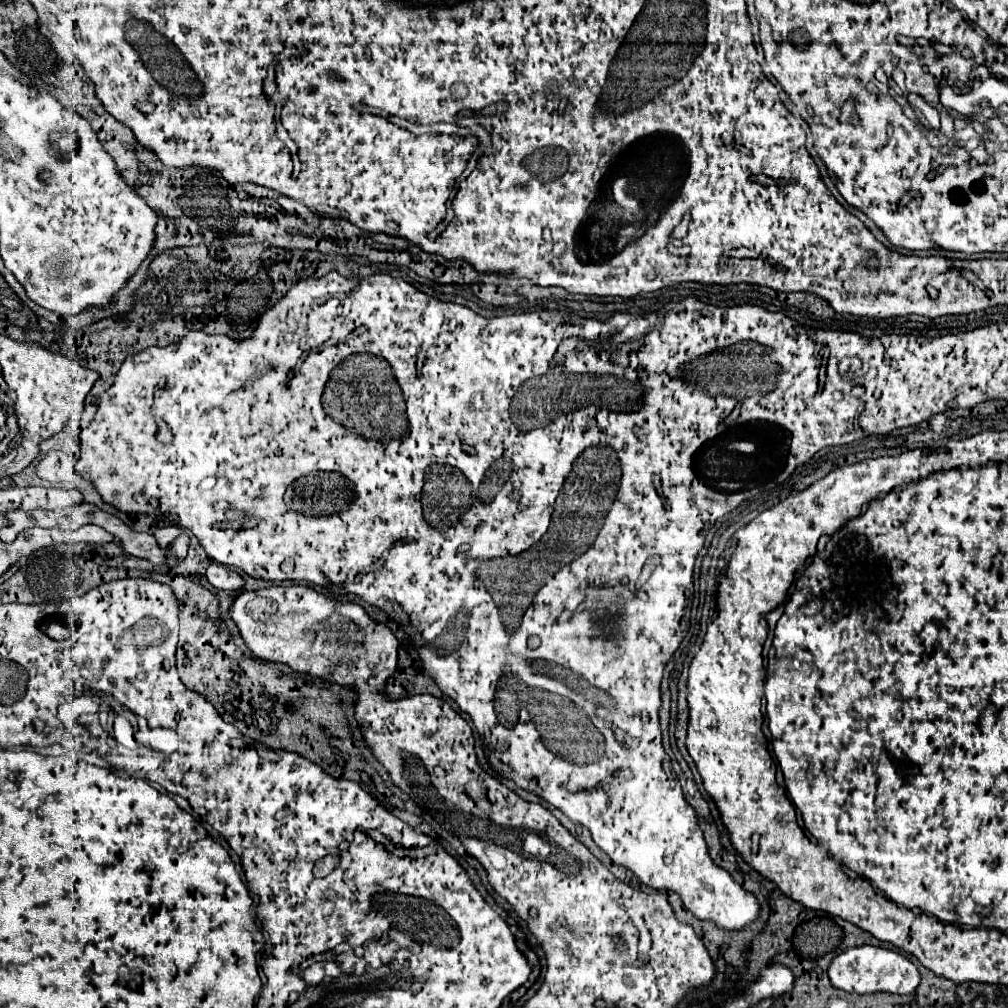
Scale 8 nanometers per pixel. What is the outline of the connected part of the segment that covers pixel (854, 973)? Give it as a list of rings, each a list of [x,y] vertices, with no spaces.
[[[855,947],[841,955],[837,955],[829,967],[829,979],[835,987],[843,991],[855,991],[855,993],[875,993],[875,991],[889,991],[897,995],[913,993],[919,985],[919,971],[917,967],[901,953],[883,949],[883,947]]]

